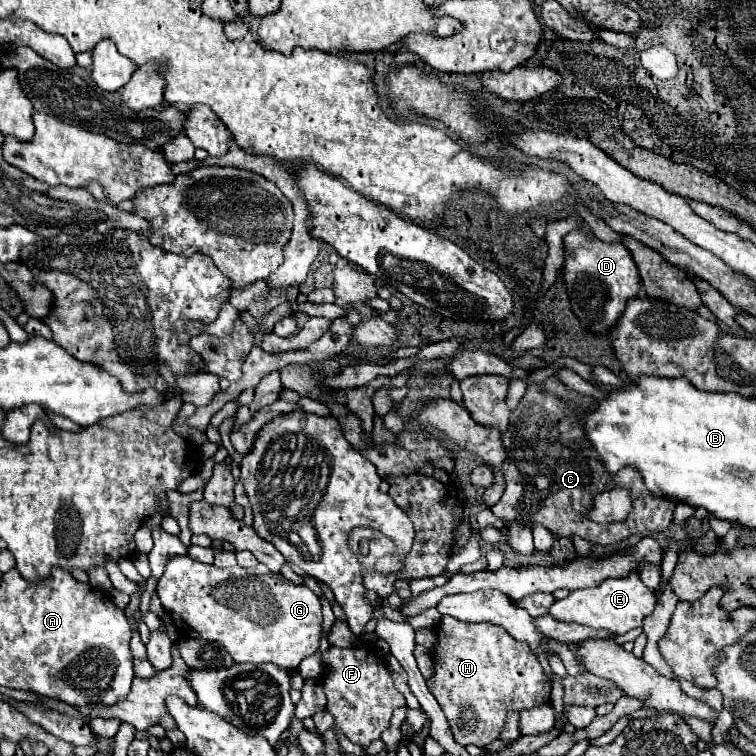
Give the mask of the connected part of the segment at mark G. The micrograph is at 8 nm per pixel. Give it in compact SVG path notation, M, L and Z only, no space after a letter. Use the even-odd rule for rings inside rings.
M188 555L170 557L156 593L180 637L216 641L226 647L236 663L274 663L294 671L304 657L316 653L320 647L322 607L318 595L304 585L286 581L280 573L272 573L266 565L258 565L256 569L244 569L238 565L234 569L220 569L194 561Z

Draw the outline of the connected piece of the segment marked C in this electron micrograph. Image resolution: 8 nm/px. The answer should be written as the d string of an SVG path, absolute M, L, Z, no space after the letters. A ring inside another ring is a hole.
M528 383L520 405L512 411L508 429L502 433L502 443L508 455L502 469L506 491L492 507L492 513L506 523L542 523L548 531L560 537L580 535L590 543L612 545L632 539L634 535L666 531L672 521L676 503L664 497L652 497L634 469L620 469L620 473L612 477L612 473L604 469L600 457L596 457L596 449L592 449L588 437L584 437L584 425L576 425L576 417L564 411L560 399L550 391L544 391L540 383ZM614 487L626 487L632 491L632 513L622 523L592 523L586 517L586 511L592 507L594 495Z

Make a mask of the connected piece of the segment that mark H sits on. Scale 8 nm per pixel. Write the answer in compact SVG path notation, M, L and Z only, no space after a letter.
M442 617L434 629L438 635L438 645L434 649L434 675L426 681L426 685L430 693L436 697L438 705L442 707L456 743L464 747L490 745L492 741L498 739L500 729L504 727L506 715L510 711L522 711L550 703L552 687L540 661L526 643L510 637L506 629L488 623L462 623L456 621L454 617Z

